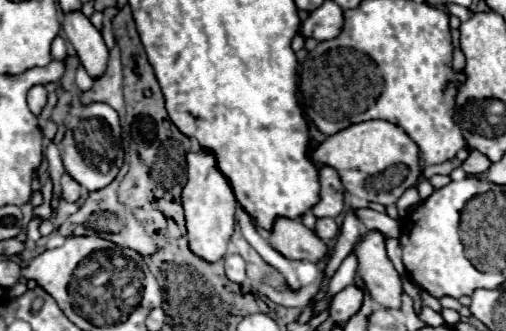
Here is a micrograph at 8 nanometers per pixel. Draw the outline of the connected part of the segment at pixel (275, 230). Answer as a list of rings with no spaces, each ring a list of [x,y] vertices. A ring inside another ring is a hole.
[[[278,217],[268,233],[268,243],[280,251],[284,257],[290,259],[306,259],[316,263],[320,257],[326,255],[328,247],[316,233],[304,227],[298,219]]]

